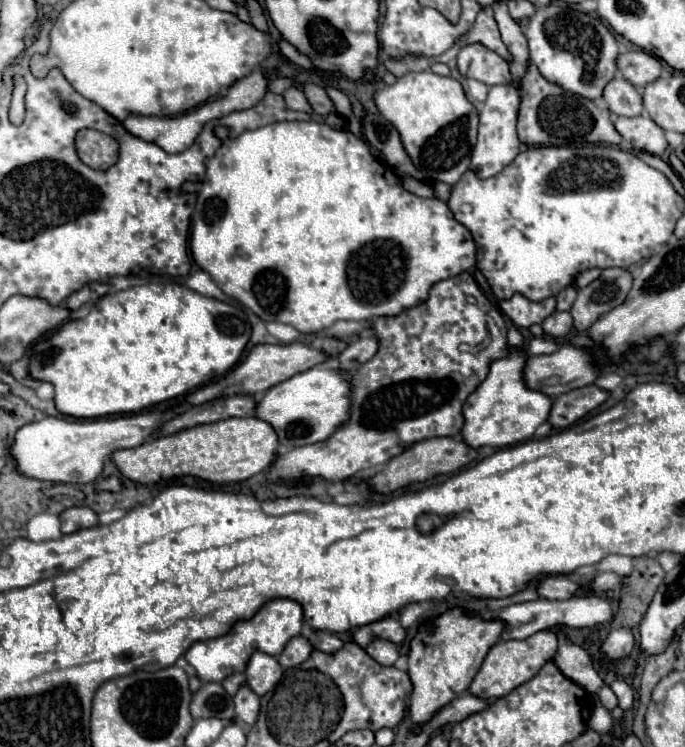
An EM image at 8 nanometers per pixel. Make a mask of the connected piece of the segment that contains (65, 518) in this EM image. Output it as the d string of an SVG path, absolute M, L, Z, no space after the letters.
M79 506L67 508L65 512L59 514L59 518L61 518L63 534L71 534L71 532L77 532L77 530L91 528L91 526L99 524L97 514L91 508L79 508Z

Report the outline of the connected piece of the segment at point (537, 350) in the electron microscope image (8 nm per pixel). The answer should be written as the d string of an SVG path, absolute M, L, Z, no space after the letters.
M533 338L529 342L529 350L527 352L533 356L533 354L551 354L555 350L557 350L557 344L555 342L545 340L545 338Z

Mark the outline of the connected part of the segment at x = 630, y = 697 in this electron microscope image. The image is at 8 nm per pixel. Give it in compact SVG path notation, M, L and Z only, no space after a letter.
M615 680L615 682L609 684L609 688L611 688L611 690L615 692L615 696L619 698L619 708L621 708L621 710L629 710L629 708L633 706L635 692L633 692L633 688L631 688L627 682Z

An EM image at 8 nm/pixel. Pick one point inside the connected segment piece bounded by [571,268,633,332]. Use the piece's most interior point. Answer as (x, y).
(609, 290)

